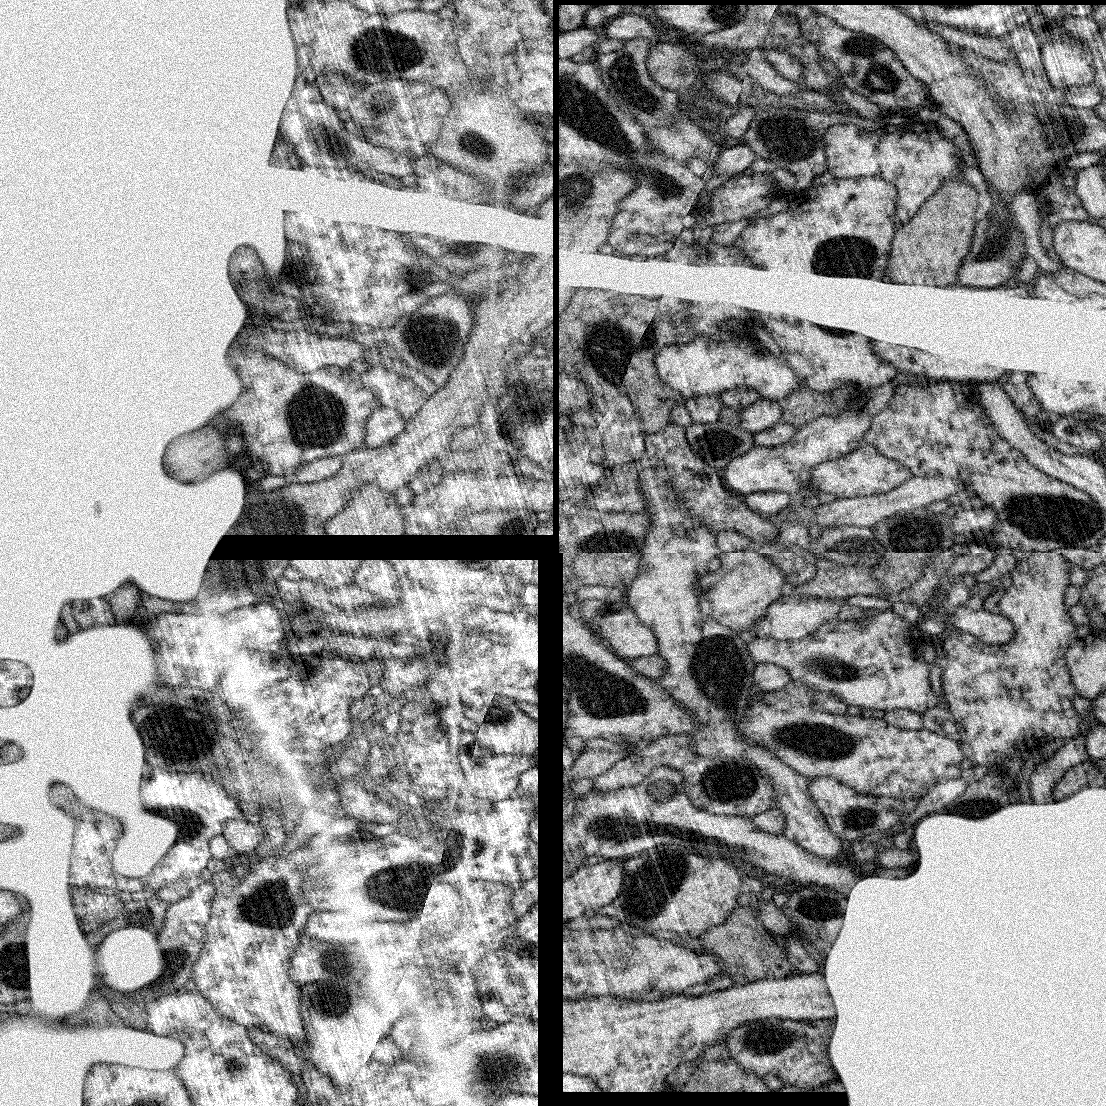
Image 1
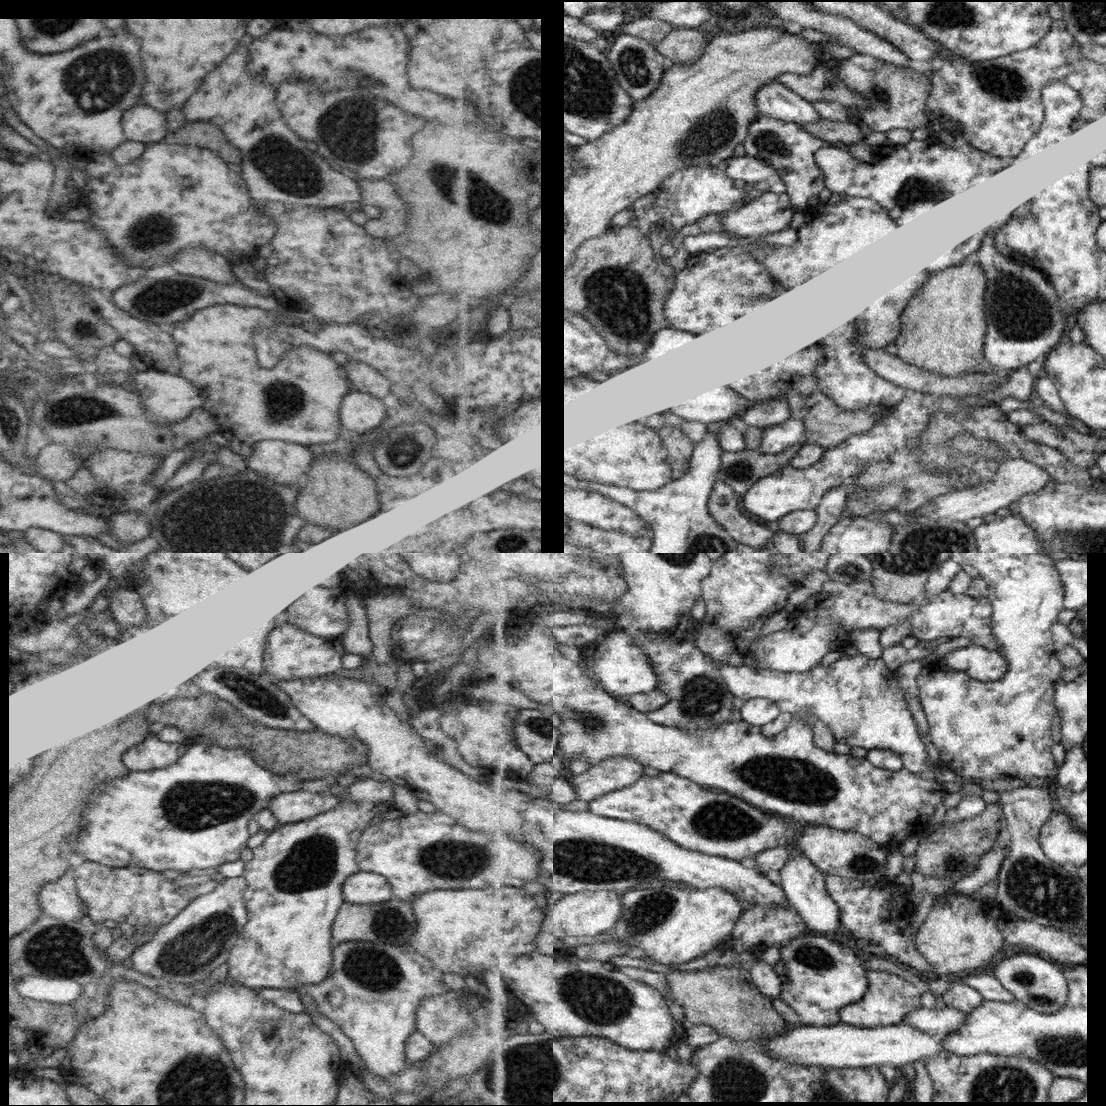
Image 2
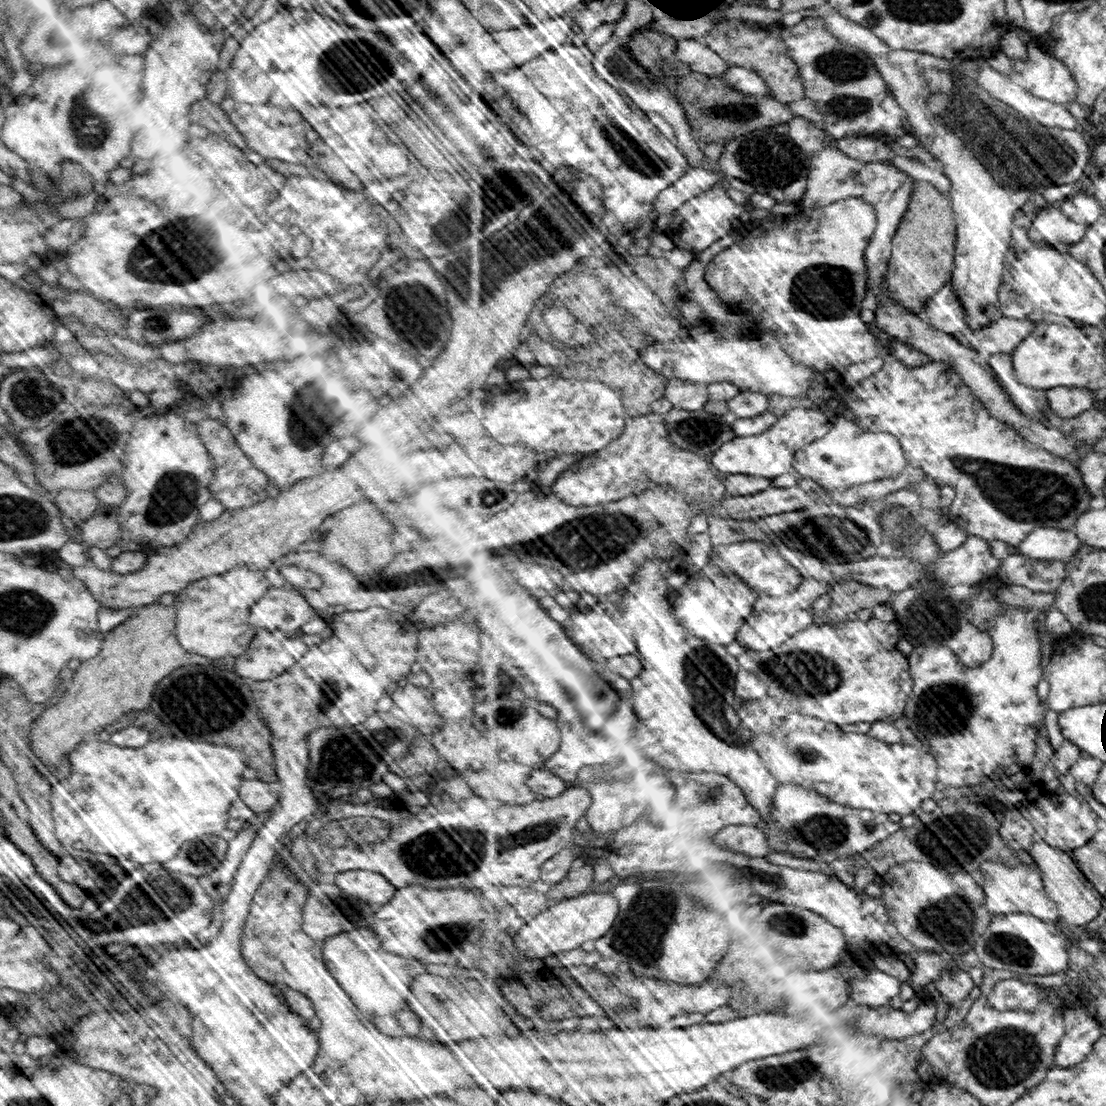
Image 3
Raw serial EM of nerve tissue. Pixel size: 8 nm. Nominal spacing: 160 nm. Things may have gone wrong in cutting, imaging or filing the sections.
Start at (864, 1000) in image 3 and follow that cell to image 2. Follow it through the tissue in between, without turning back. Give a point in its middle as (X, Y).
(940, 1023)

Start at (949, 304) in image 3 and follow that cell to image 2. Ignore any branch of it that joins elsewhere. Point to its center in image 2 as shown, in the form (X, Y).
(1025, 318)

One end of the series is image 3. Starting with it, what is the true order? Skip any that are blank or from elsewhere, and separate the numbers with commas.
3, 1, 2

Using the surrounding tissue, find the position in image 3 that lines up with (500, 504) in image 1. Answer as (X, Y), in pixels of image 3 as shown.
(484, 478)

